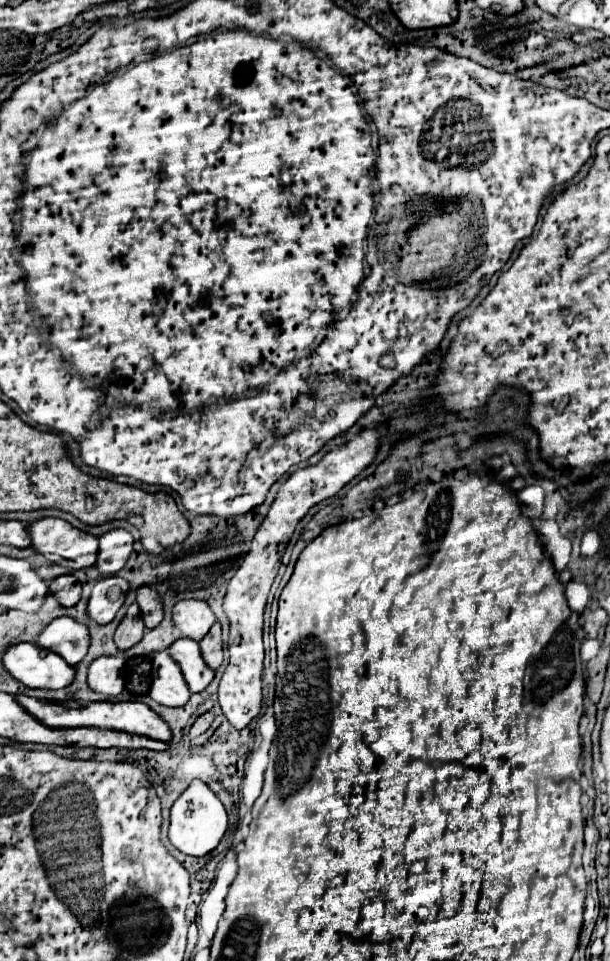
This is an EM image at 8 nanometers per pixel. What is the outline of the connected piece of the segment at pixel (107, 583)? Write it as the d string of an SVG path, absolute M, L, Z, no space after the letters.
M106 577L94 585L94 595L88 601L88 615L98 623L110 623L122 607L130 583L122 577Z

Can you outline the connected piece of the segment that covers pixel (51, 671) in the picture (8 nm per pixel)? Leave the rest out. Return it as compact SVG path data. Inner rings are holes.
M36 643L12 645L4 653L4 665L14 679L32 689L64 689L76 677L72 665Z

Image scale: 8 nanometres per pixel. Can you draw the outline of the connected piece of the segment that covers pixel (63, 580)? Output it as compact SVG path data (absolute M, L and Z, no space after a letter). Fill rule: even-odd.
M72 575L54 579L52 591L54 591L54 599L64 607L74 607L80 601L80 583Z

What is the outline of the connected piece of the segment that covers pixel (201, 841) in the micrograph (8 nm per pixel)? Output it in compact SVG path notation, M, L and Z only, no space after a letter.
M200 779L192 781L190 787L172 805L172 811L170 811L170 833L168 835L170 835L172 845L178 851L186 853L186 855L194 855L194 857L208 855L210 851L214 851L218 847L218 843L222 841L226 829L228 829L228 815L226 815L226 809L222 805L222 801Z

